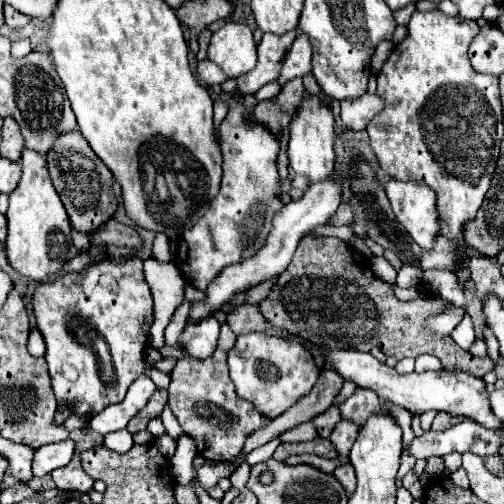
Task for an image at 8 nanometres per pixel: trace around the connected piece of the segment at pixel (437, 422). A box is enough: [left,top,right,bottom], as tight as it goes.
[431,412,463,430]

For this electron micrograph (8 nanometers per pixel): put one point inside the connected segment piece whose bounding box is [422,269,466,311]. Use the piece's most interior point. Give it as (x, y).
(443, 282)

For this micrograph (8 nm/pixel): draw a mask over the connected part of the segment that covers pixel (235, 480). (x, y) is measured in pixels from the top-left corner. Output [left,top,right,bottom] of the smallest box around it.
[231,462,251,488]

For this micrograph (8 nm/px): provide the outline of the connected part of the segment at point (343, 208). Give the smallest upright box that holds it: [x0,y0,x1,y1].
[331,204,353,226]

